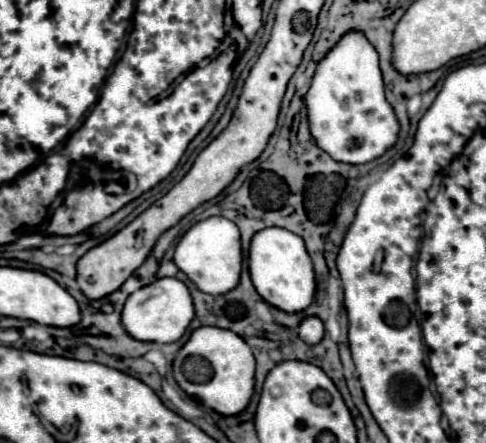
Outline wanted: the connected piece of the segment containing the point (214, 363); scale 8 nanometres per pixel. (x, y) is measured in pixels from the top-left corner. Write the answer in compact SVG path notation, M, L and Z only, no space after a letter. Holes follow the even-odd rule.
M201 326L191 332L187 344L179 350L173 374L177 384L191 396L197 398L207 408L223 414L223 416L235 416L245 410L245 406L251 400L253 384L255 384L255 358L247 342L239 338L237 334L231 334L231 330L219 330L215 326ZM185 362L199 362L199 372L187 374Z

